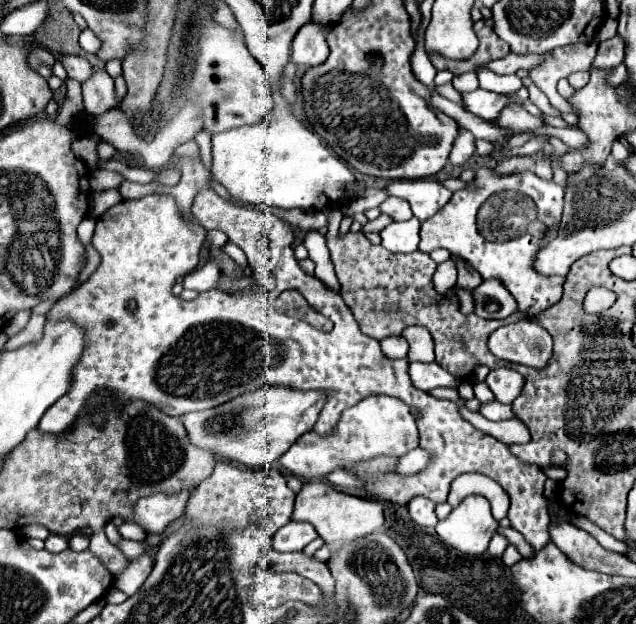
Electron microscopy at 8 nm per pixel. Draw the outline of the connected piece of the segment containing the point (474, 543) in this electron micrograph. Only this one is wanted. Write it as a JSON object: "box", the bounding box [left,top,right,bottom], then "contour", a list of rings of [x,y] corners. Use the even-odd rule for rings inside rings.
{"box":[436,495,498,555],"contour":[[[480,495],[466,497],[444,521],[436,525],[440,539],[464,555],[486,553],[496,529],[498,523],[490,513],[490,503]]]}

